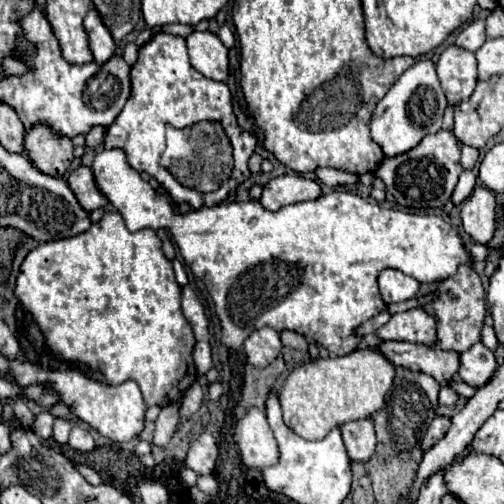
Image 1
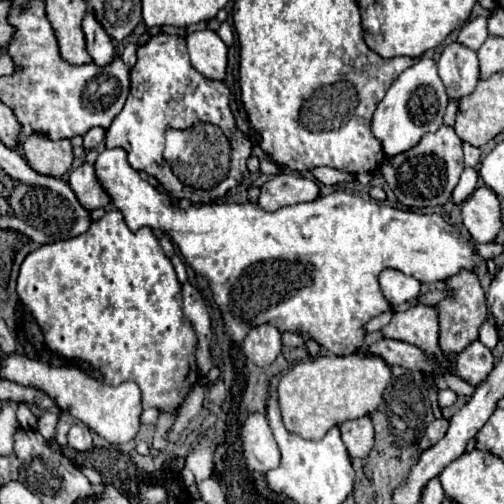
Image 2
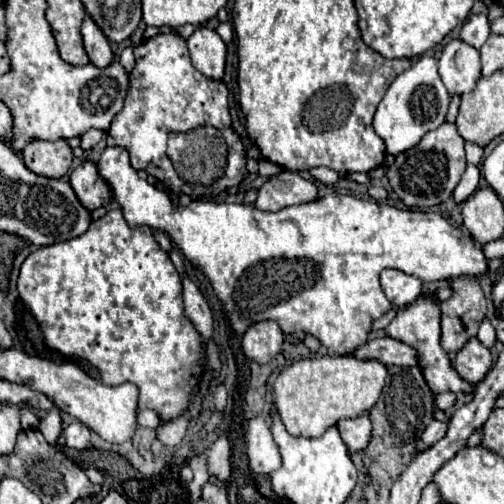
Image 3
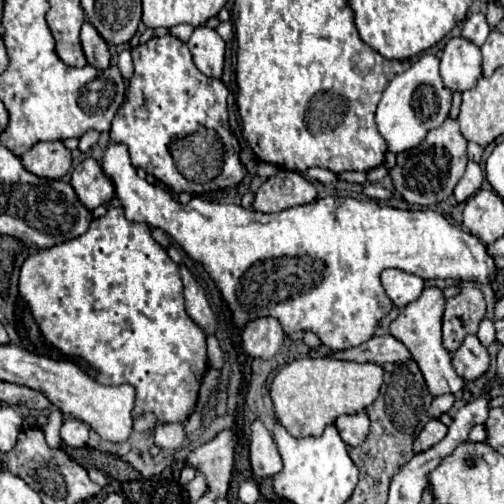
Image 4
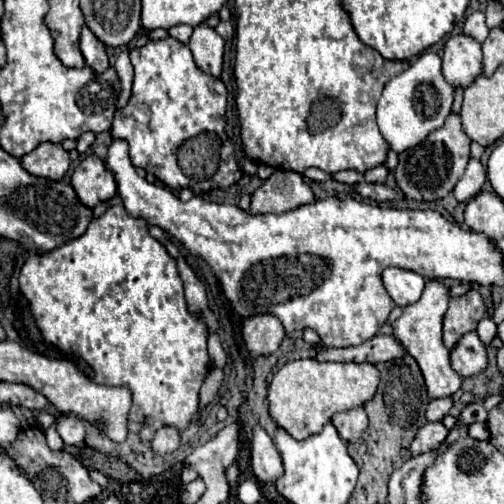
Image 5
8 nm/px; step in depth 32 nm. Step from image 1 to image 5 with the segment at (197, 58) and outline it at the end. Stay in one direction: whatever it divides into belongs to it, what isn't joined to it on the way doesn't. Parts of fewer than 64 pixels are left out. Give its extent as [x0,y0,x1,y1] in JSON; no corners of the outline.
[188,24,224,76]

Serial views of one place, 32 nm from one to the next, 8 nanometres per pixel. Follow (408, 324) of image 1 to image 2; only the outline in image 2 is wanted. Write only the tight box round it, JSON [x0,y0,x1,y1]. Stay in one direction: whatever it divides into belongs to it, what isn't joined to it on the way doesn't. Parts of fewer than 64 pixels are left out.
[382,304,442,352]

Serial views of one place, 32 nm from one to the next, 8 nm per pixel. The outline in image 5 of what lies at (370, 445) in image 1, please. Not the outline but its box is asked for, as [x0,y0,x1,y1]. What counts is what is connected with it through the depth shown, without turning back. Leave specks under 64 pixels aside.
[332,408,368,442]

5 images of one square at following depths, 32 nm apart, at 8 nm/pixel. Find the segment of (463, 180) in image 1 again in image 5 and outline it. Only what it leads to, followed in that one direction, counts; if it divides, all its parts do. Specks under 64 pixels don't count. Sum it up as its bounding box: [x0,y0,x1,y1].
[454,158,486,202]

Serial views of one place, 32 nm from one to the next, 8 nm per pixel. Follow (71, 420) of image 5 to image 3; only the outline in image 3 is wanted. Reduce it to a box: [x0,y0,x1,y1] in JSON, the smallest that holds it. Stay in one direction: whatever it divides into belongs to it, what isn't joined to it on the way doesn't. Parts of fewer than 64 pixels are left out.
[62,420,90,450]

